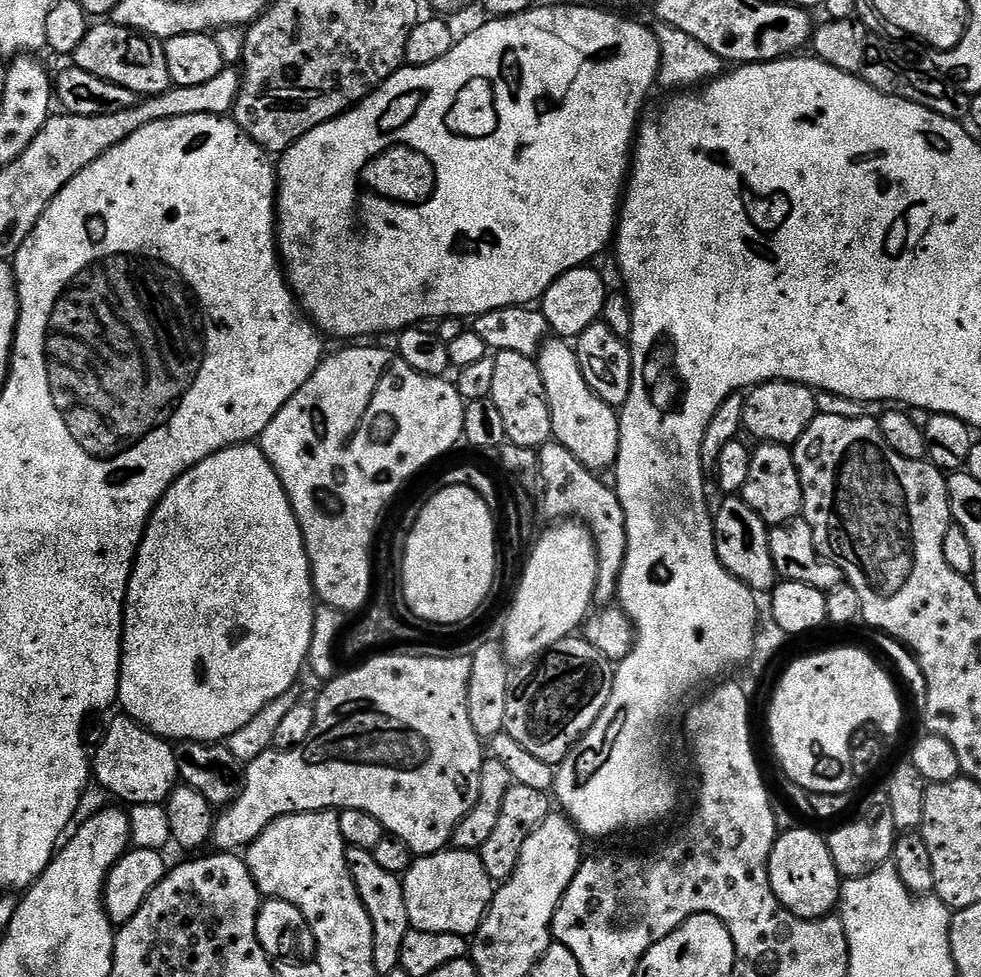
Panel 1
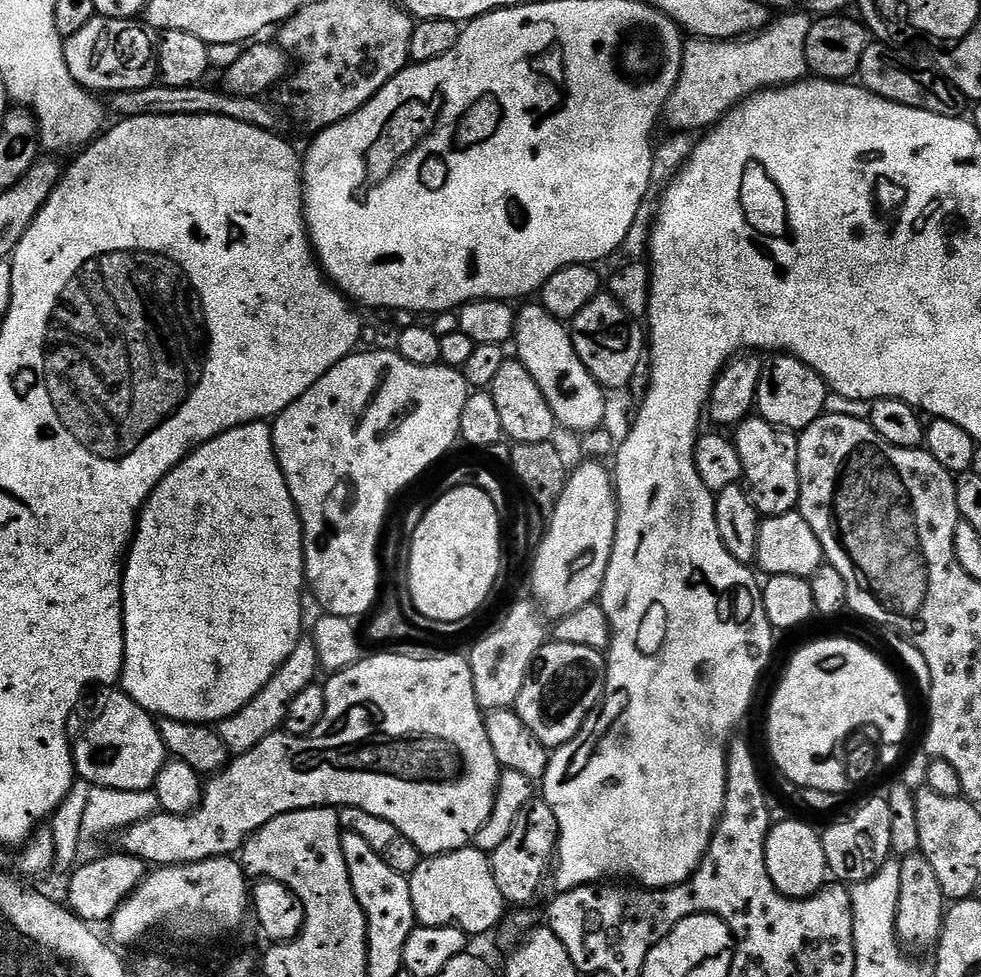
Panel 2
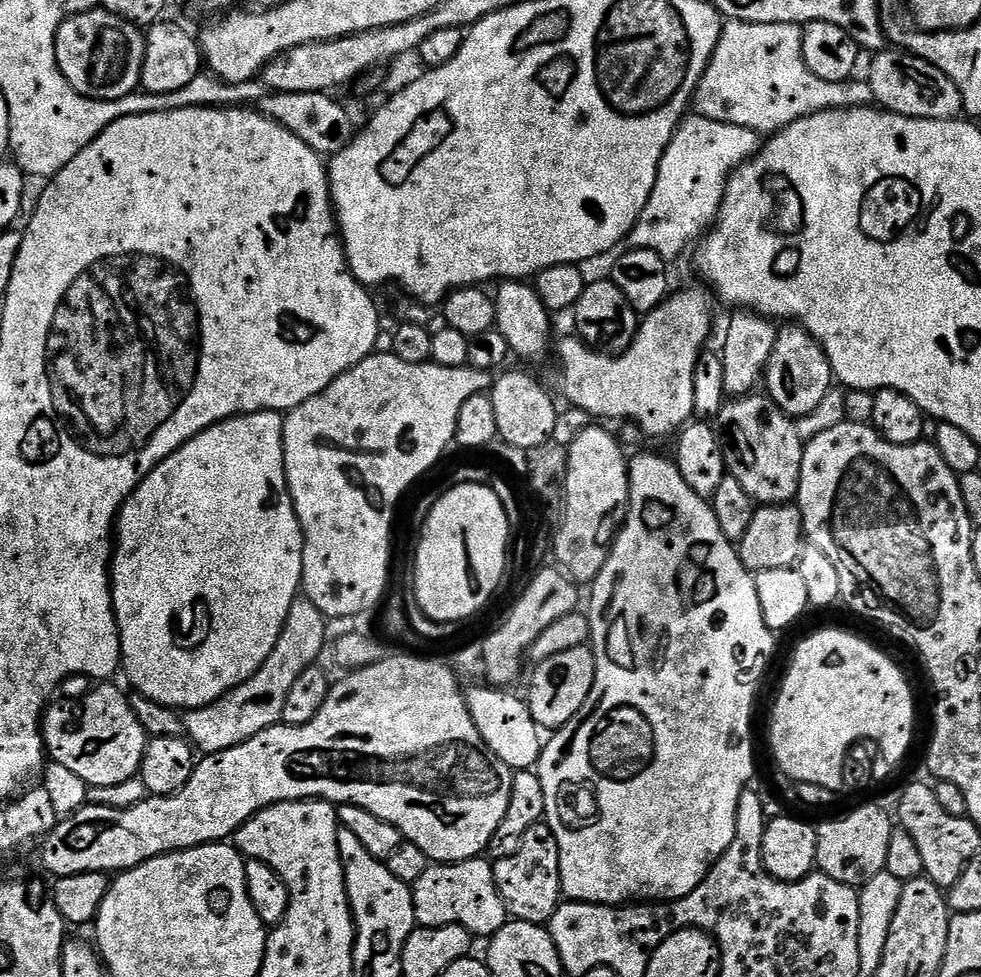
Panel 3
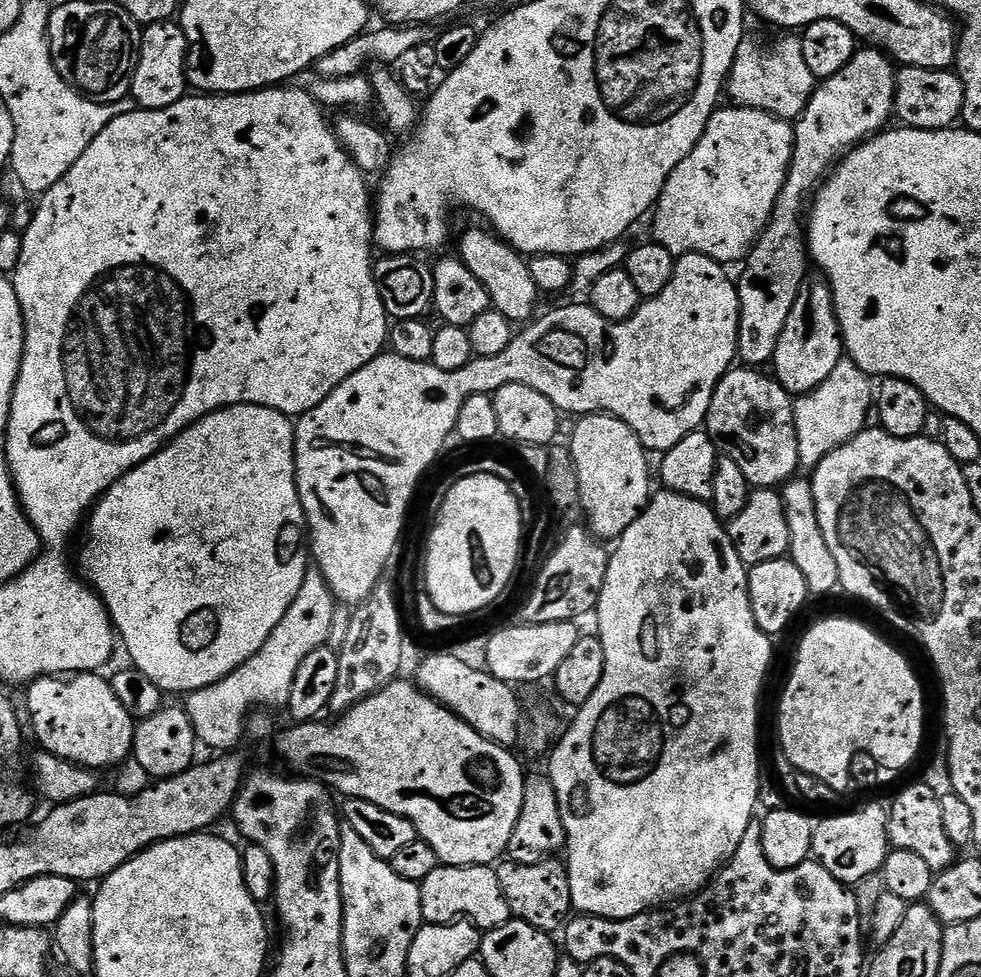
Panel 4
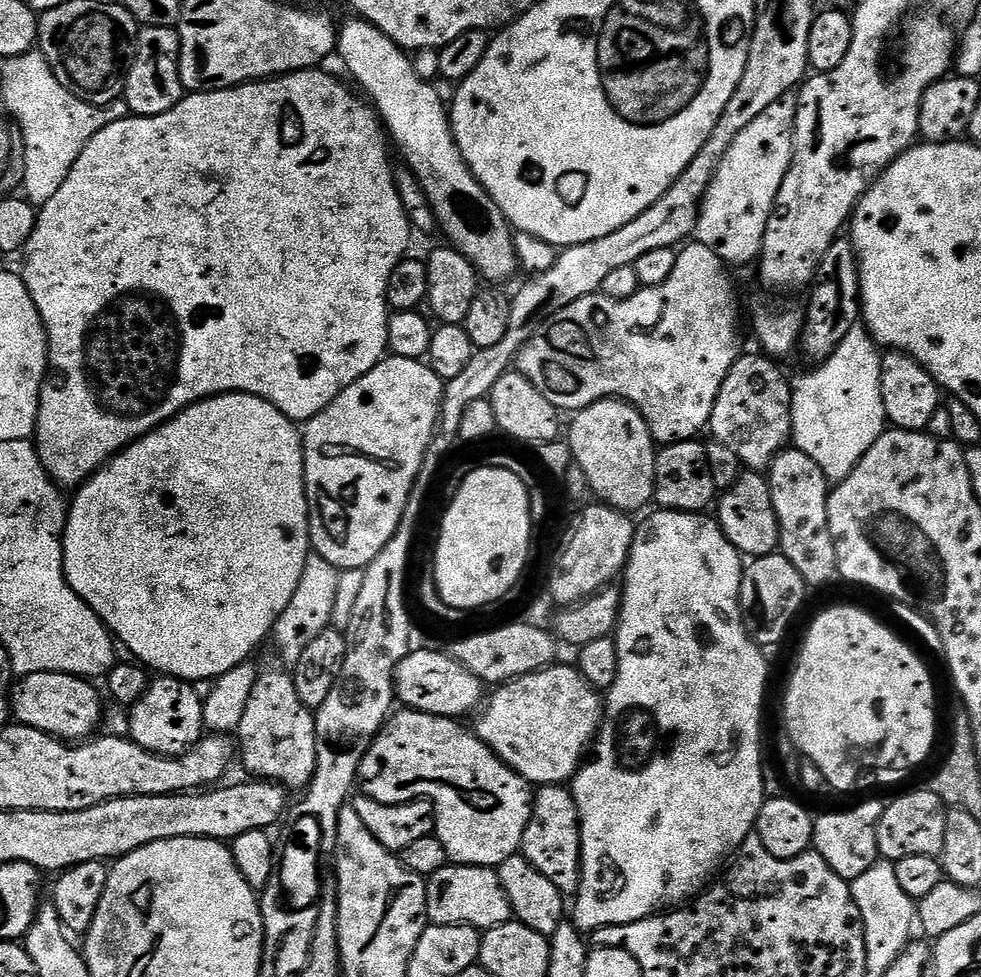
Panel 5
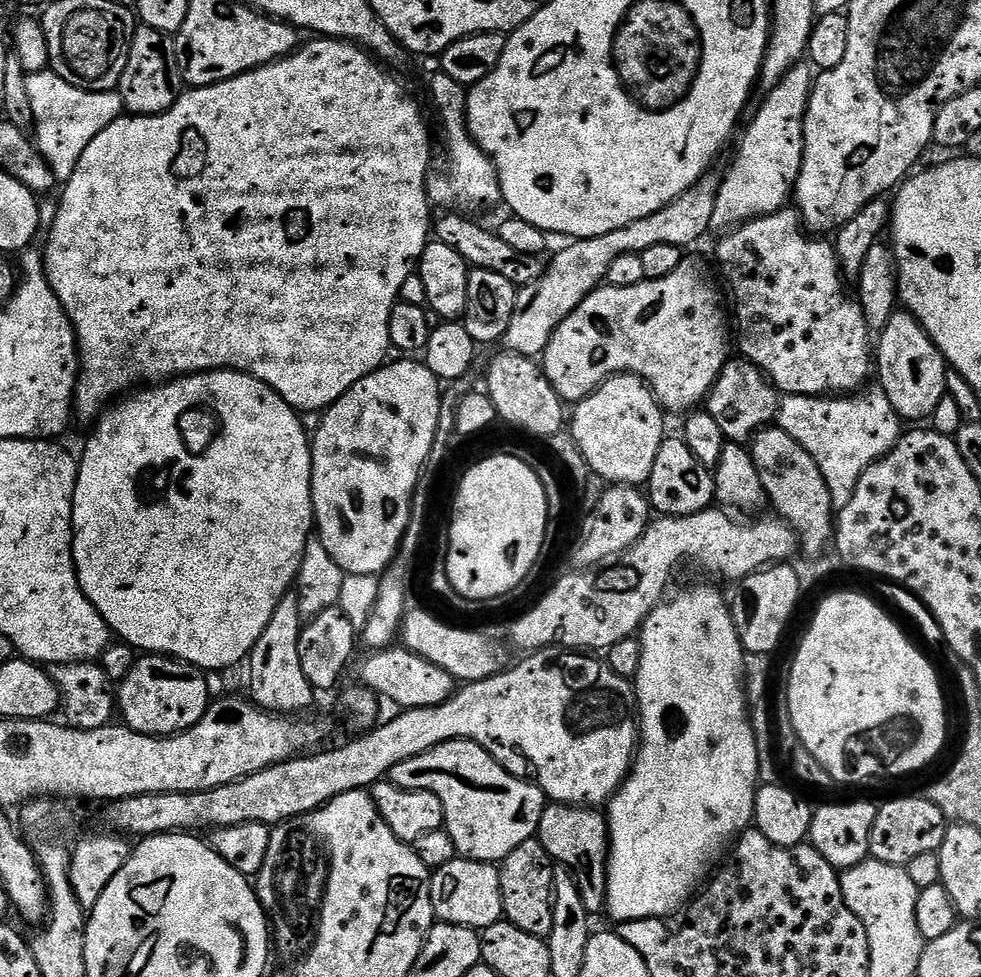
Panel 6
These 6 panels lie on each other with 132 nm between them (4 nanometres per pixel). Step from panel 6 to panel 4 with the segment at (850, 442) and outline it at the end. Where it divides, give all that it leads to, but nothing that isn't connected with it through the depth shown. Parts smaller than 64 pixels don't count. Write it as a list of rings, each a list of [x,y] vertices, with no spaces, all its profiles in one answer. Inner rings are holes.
[[[847,358],[834,366],[834,374],[805,396],[795,397],[794,422],[798,434],[798,458],[805,469],[811,470],[838,446],[850,442],[869,423],[868,412],[874,408],[874,380],[853,360]]]

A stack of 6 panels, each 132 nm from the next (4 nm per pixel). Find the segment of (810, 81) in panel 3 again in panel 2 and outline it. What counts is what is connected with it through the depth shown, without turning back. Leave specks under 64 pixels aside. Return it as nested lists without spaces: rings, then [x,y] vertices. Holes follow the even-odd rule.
[[[789,11],[787,14],[789,16],[784,16],[781,20],[773,19],[769,23],[767,28],[763,28],[761,32],[755,33],[750,36],[745,36],[743,38],[737,38],[735,40],[701,40],[699,38],[693,39],[691,43],[687,45],[684,49],[684,61],[682,62],[682,70],[680,71],[680,77],[678,82],[674,86],[674,90],[670,94],[670,98],[666,102],[664,111],[662,113],[663,123],[668,123],[672,130],[675,130],[680,134],[696,134],[701,130],[707,130],[712,127],[712,125],[717,124],[726,113],[729,112],[731,108],[737,108],[737,106],[747,100],[748,97],[752,96],[756,92],[762,92],[766,88],[779,88],[781,86],[787,86],[796,83],[797,80],[805,79],[809,75],[810,69],[808,63],[806,62],[806,34],[810,30],[810,26],[813,22],[813,17],[809,15],[807,11],[804,12],[792,12]]]

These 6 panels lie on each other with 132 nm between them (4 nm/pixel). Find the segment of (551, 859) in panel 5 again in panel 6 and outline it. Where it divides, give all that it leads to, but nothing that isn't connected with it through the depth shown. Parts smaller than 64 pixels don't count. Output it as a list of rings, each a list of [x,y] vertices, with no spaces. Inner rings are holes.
[[[549,803],[542,814],[536,836],[546,846],[548,855],[561,869],[567,870],[586,902],[590,914],[603,913],[608,902],[608,821],[588,806]]]

